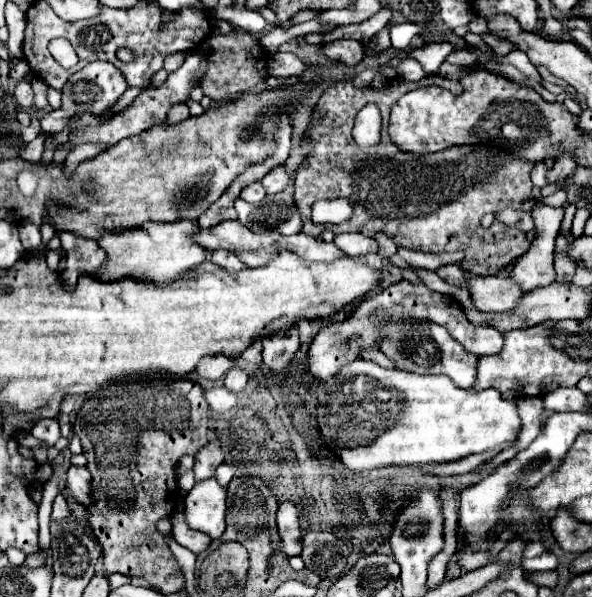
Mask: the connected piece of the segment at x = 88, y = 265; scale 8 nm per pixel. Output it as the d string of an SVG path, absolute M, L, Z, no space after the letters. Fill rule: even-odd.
M57 231L57 235L67 253L65 269L59 273L59 279L65 290L73 291L77 285L79 271L87 271L89 275L93 275L93 271L99 269L99 265L105 261L105 253L93 239L77 237L75 233L67 231Z

